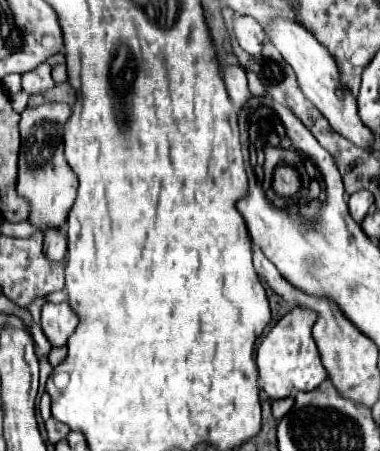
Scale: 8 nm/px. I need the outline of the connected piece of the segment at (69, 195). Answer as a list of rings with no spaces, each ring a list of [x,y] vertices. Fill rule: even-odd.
[[[44,103],[40,107],[26,107],[20,119],[20,173],[18,173],[18,193],[26,197],[32,205],[30,223],[48,229],[48,227],[64,227],[68,209],[76,199],[78,179],[64,159],[64,145],[60,133],[64,123],[68,121],[72,109],[64,103]]]

